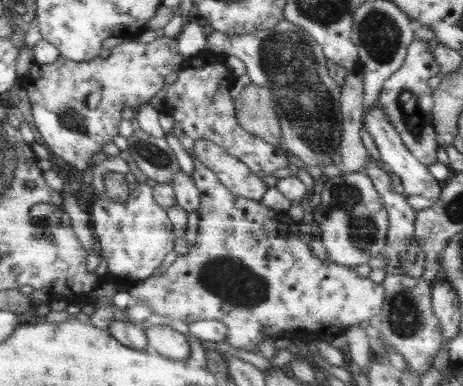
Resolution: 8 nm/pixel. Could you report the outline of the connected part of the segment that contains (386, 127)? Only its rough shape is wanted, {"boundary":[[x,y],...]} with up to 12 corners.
{"boundary":[[378,103],[364,127],[380,158],[399,175],[413,209],[440,197],[438,171],[423,165],[404,145]]}

